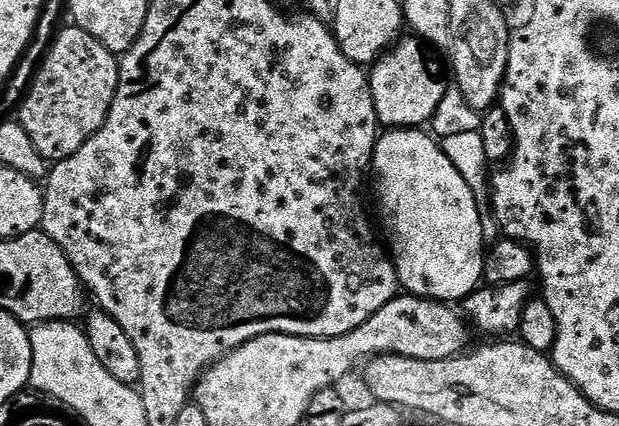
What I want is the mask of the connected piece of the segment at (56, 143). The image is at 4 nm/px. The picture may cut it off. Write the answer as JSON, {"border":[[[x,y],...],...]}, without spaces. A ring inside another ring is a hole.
{"border":[[[76,26],[68,27],[54,38],[19,115],[23,130],[35,142],[35,150],[49,162],[66,160],[101,129],[109,117],[119,82],[118,57],[91,34]]]}

